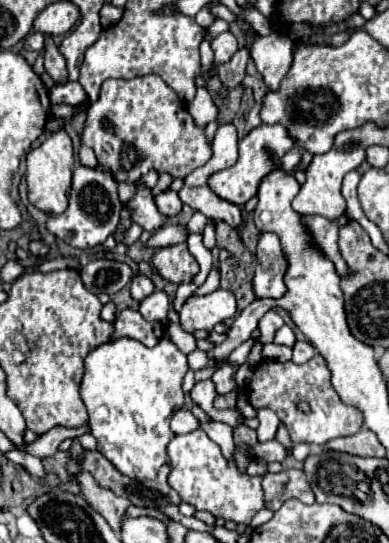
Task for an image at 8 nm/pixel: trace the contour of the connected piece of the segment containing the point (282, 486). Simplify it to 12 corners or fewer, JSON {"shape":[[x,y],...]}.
{"shape":[[303,470],[263,476],[265,506],[279,510],[289,498],[315,504]]}

